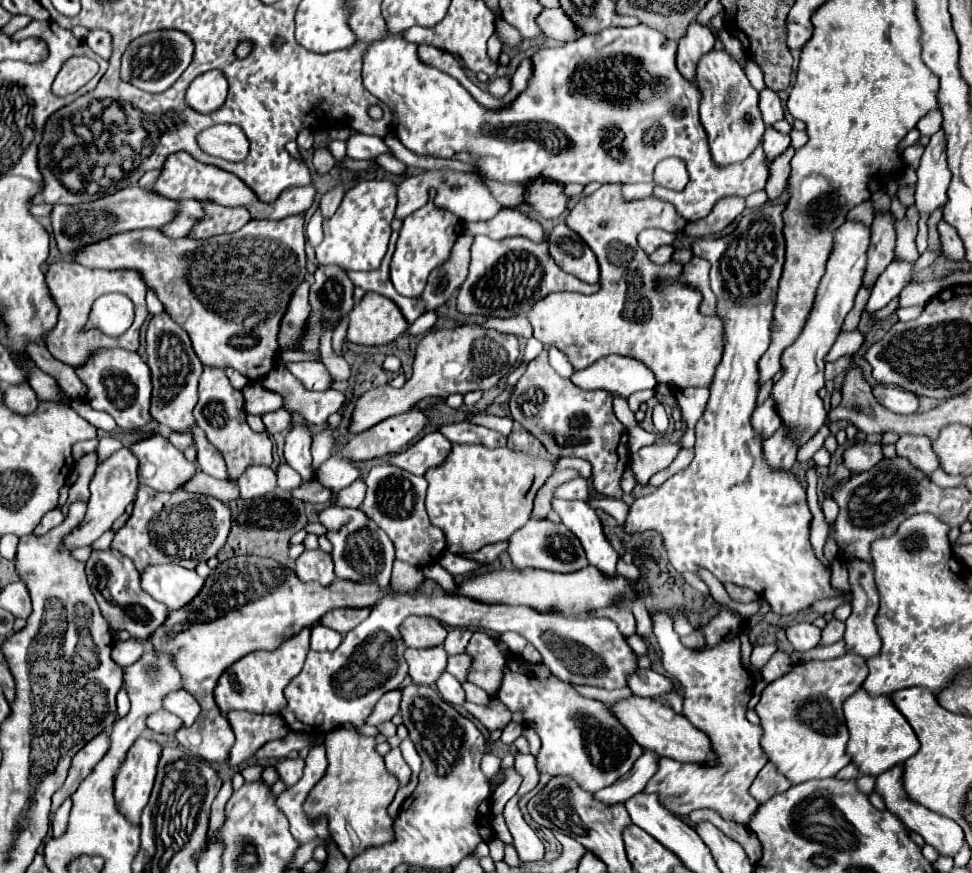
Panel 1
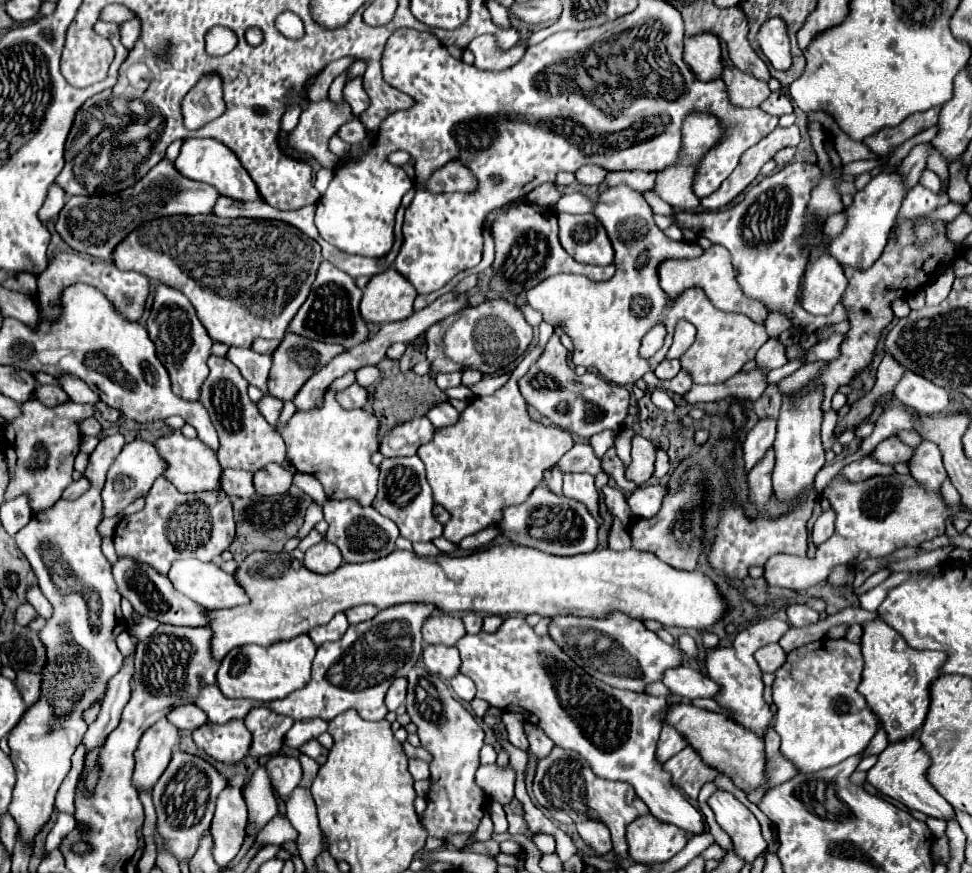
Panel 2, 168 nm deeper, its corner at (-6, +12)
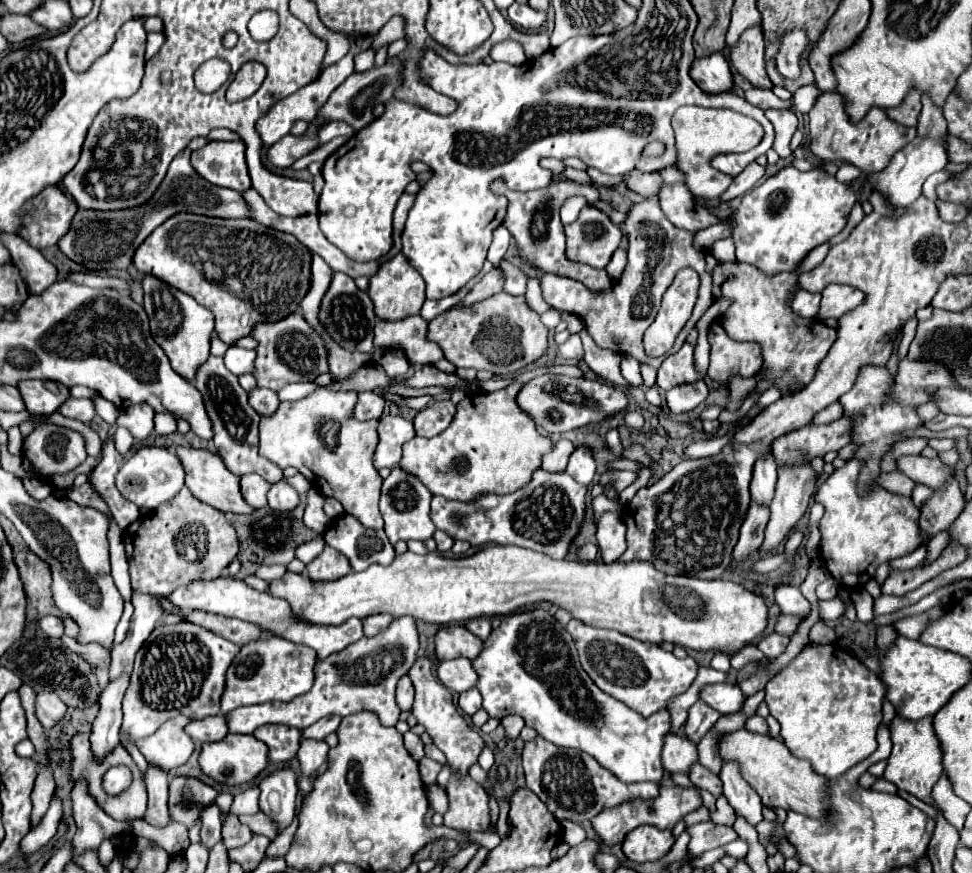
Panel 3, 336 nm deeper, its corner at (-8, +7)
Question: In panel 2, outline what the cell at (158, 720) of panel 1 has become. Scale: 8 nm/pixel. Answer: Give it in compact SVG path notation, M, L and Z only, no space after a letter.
M180 705L168 713L168 721L182 731L194 731L200 725L206 725L208 717L196 705Z

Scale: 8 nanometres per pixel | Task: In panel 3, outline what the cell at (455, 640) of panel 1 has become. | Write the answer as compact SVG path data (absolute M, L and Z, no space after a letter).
M474 618L466 622L466 628L474 632L478 638L486 640L490 636L490 618Z

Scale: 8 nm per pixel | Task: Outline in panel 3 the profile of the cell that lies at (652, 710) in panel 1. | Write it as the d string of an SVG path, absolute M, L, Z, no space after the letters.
M740 728L718 738L718 752L724 762L738 764L738 768L742 770L742 778L746 778L746 782L754 786L754 790L758 790L756 794L762 798L764 806L794 810L810 818L822 818L826 814L828 778L816 774L810 762L792 756L790 750L786 750L784 742L770 736L758 736L746 728Z

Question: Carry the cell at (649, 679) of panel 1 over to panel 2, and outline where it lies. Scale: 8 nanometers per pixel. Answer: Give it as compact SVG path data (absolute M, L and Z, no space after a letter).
M682 665L676 669L668 669L664 673L664 685L680 697L688 697L688 699L698 699L698 697L716 697L716 693L720 691L718 685L704 673Z

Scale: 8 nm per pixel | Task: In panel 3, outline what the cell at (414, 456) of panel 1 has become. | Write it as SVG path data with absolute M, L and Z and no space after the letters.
M382 416L378 426L378 448L374 454L374 466L394 468L402 458L402 446L414 438L414 426L410 420L400 416Z

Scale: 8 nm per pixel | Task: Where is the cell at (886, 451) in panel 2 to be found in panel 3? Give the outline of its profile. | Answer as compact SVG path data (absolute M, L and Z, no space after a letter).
M900 456L896 460L898 472L906 474L916 484L926 484L930 488L942 486L946 478L952 478L952 468L946 470L938 458L924 458L924 456Z

